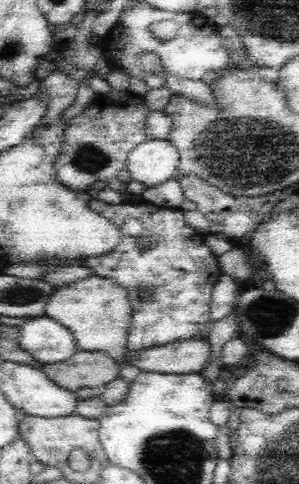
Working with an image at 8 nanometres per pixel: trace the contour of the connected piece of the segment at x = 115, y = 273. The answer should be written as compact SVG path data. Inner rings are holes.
M95 198L88 204L95 213L112 221L121 234L115 249L97 257L83 258L82 266L90 267L95 276L111 280L128 291L132 307L126 341L128 350L140 352L200 335L209 321L211 293L223 275L217 256L204 242L203 233L188 224L181 209L164 208L144 200L111 205Z

